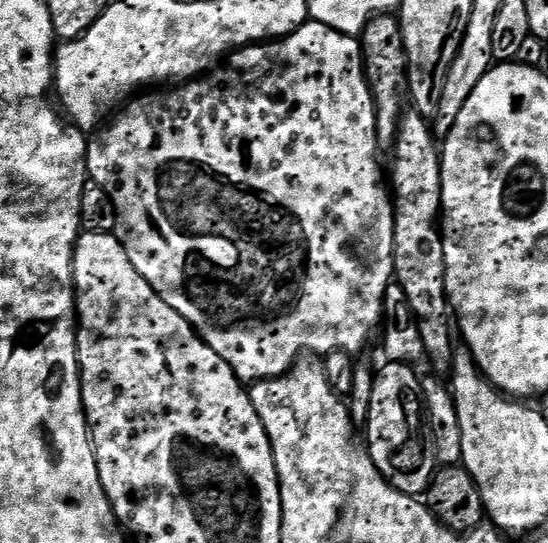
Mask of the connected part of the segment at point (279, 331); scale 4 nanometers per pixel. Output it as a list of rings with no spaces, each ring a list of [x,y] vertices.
[[[306,22],[303,26],[296,28],[289,36],[281,37],[280,40],[251,44],[247,48],[236,49],[228,53],[212,70],[188,82],[181,82],[176,86],[166,88],[169,88],[166,92],[153,92],[150,96],[138,95],[136,98],[130,99],[116,113],[116,116],[118,115],[117,121],[106,132],[98,131],[96,133],[98,136],[94,140],[92,137],[87,144],[88,175],[91,177],[92,183],[103,186],[103,190],[107,190],[107,194],[111,194],[111,202],[115,202],[117,223],[123,229],[119,239],[121,245],[127,250],[127,258],[131,258],[131,266],[135,266],[135,270],[139,270],[139,274],[143,274],[143,278],[147,278],[149,285],[165,299],[167,306],[175,309],[201,335],[203,342],[207,342],[207,346],[211,346],[211,350],[215,350],[215,354],[219,354],[219,358],[223,358],[223,362],[227,362],[227,366],[231,366],[231,370],[235,370],[235,374],[242,382],[275,380],[278,376],[285,375],[298,360],[302,359],[303,354],[328,354],[330,352],[357,354],[357,351],[372,336],[374,339],[375,333],[381,326],[383,298],[387,294],[387,286],[394,283],[393,239],[395,238],[395,218],[393,217],[391,192],[387,187],[386,181],[385,184],[381,181],[381,164],[377,161],[377,151],[379,151],[377,142],[377,107],[373,101],[373,91],[369,89],[369,81],[365,78],[363,49],[360,39],[356,36],[343,34],[339,30],[331,30],[331,26],[323,26],[316,22]]]

